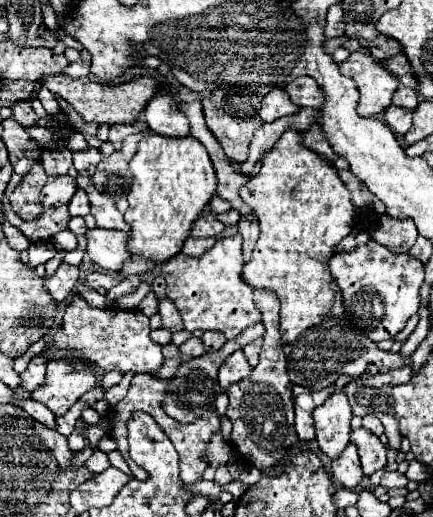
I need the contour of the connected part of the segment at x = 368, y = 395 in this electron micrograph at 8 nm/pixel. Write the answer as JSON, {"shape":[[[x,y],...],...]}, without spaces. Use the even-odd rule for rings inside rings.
{"shape":[[[405,366],[405,368],[397,368],[397,370],[389,370],[385,374],[375,374],[369,378],[359,378],[355,382],[349,382],[343,392],[349,398],[351,410],[355,416],[365,416],[365,414],[373,414],[381,420],[381,424],[385,426],[385,436],[389,440],[387,448],[391,450],[401,450],[401,434],[399,434],[399,424],[395,422],[393,416],[393,394],[391,388],[405,384],[407,380],[411,380],[413,376],[413,368]]]}

